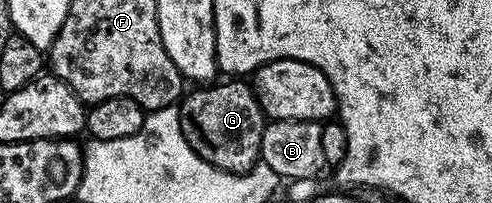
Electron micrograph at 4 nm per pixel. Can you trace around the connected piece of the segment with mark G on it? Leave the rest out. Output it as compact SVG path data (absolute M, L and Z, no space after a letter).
M221 81L193 88L190 94L188 91L180 99L183 136L195 153L215 168L234 176L244 176L260 159L261 141L267 119L261 111L257 94L248 81Z

